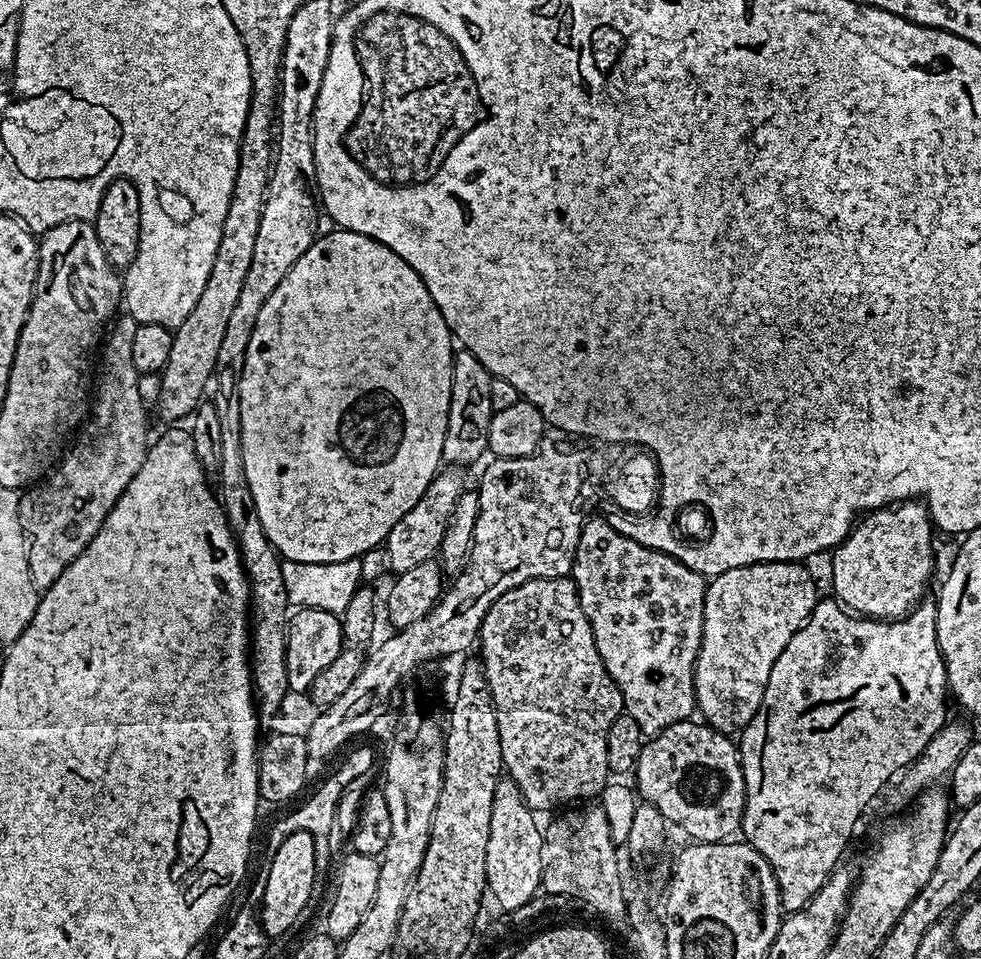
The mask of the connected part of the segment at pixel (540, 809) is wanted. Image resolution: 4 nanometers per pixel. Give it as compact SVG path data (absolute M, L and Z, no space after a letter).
M567 576L558 578L542 578L541 580L531 580L522 582L514 590L506 590L490 610L486 610L486 618L482 618L480 635L478 637L478 649L480 652L478 659L484 666L484 677L488 683L488 693L492 696L492 705L498 718L498 738L502 742L502 762L503 771L507 779L513 780L522 790L522 798L528 803L529 808L537 813L543 814L551 808L555 810L563 809L565 806L575 805L577 802L588 802L591 798L599 797L607 784L610 783L610 773L606 762L606 734L610 734L610 722L618 718L624 712L624 699L602 658L598 654L598 646L594 642L594 634L590 622L580 605L580 599L576 593L576 584Z

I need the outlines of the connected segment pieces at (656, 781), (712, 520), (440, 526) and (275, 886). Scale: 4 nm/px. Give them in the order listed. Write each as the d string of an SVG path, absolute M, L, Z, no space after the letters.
M689 718L666 726L657 736L651 737L640 751L634 769L634 788L639 799L653 804L664 815L669 825L677 824L688 835L687 839L701 844L719 844L740 832L746 802L746 782L740 765L737 741L727 732L719 732L703 722Z
M603 441L600 452L599 464L606 468L605 470L615 471L624 462L633 457L643 457L648 461L654 462L655 479L657 484L657 498L652 504L652 508L643 510L642 513L635 513L631 510L620 509L615 506L608 506L605 512L602 512L603 519L610 521L614 525L621 522L629 524L641 524L642 522L650 522L651 520L664 520L664 524L668 524L668 528L672 528L672 536L676 536L676 540L684 548L704 548L704 544L712 544L712 536L716 536L716 512L712 512L712 508L708 508L708 504L704 504L704 500L684 500L684 504L676 504L676 508L672 508L672 504L667 504L664 500L664 467L660 464L660 452L656 452L656 448L652 448L652 444L643 444L642 442L610 442Z
M458 466L443 467L427 487L426 493L414 504L405 517L398 520L397 525L390 530L384 543L384 560L393 575L400 575L419 563L433 559L441 546L446 530L446 522L457 504L458 498L467 491L465 472Z
M295 832L279 841L276 853L268 864L268 877L264 880L264 893L258 903L260 924L269 938L284 936L300 920L304 907L312 900L312 891L316 888L316 851L314 838L305 832Z

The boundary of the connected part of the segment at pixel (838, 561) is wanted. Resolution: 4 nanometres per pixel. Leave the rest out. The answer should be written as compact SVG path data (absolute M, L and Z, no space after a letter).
M919 499L867 513L831 553L835 599L858 616L901 620L925 599L924 591L932 580L932 571L936 568L932 532L932 519Z

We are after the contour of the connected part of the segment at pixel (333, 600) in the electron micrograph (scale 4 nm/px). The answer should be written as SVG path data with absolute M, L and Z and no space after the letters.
M373 550L354 560L346 562L294 562L281 559L282 583L286 586L286 598L293 609L309 608L310 610L326 610L330 614L340 616L346 610L350 598L362 587L360 580L376 582L382 570L382 556Z

